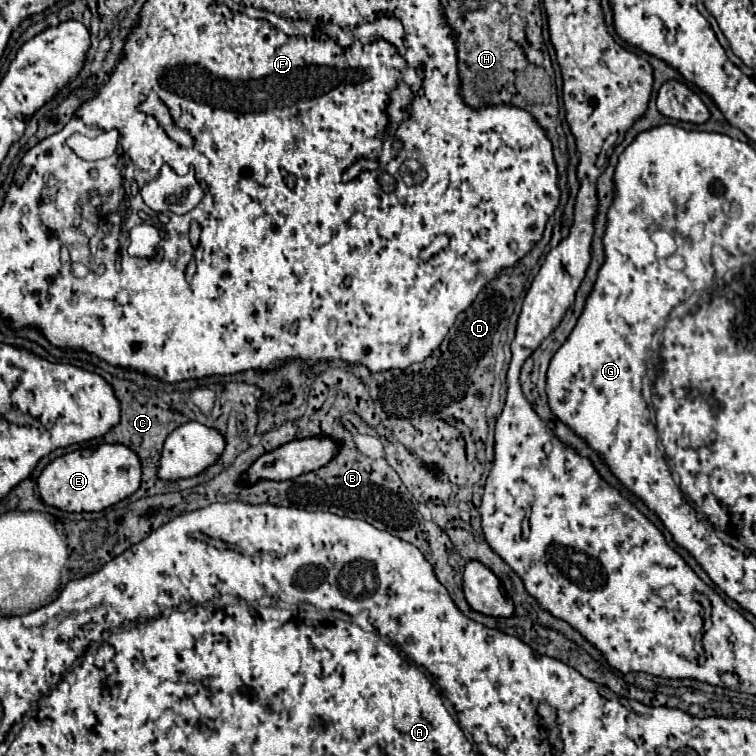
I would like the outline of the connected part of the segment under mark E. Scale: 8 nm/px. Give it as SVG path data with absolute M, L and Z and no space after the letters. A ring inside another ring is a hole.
M101 444L91 456L83 456L81 450L75 450L71 454L55 458L41 472L41 476L37 480L37 490L43 498L43 502L49 506L55 506L55 508L61 508L67 512L97 512L97 510L103 510L107 506L117 504L123 498L137 492L139 484L141 484L141 460L139 460L139 456L123 444Z

